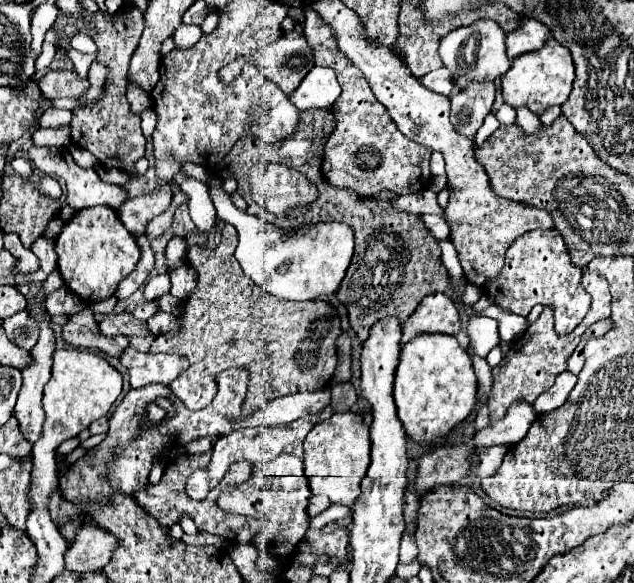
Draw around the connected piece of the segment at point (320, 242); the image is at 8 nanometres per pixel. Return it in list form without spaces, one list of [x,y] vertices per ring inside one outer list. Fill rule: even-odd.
[[[211,180],[211,198],[217,208],[217,216],[237,228],[239,244],[235,258],[243,272],[261,288],[285,300],[317,300],[319,296],[333,294],[339,288],[353,258],[353,230],[349,226],[341,222],[303,224],[291,232],[293,236],[285,236],[279,226],[235,208],[229,194],[219,186],[221,180]]]

